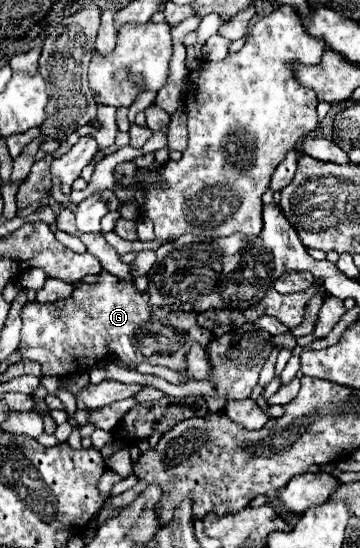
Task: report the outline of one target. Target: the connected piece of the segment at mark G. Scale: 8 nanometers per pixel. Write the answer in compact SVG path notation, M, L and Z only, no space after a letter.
M102 270L100 280L96 284L80 284L72 296L52 302L38 304L28 302L22 308L22 340L18 346L20 360L32 360L42 366L44 376L66 376L88 372L96 362L106 360L106 356L116 356L124 364L160 364L172 370L184 370L184 356L188 348L198 342L206 346L212 334L196 324L196 312L172 312L168 308L152 308L148 304L148 294L138 292L132 280L122 280Z

